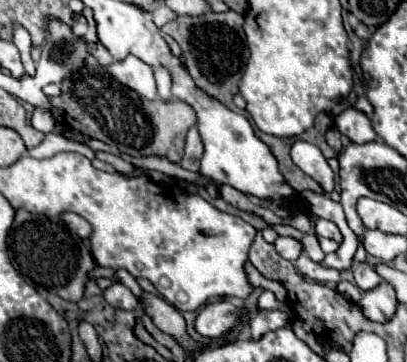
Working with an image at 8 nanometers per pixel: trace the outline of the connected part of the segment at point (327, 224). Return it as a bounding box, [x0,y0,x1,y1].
[315,218,341,242]

